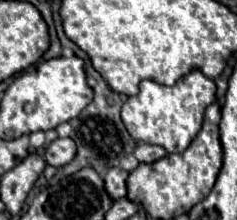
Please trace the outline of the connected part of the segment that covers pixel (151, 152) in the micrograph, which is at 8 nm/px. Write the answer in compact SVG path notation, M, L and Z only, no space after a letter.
M140 143L134 151L134 157L140 161L140 163L154 163L158 159L162 159L166 155L166 149L160 147L160 145L146 145L146 143Z

